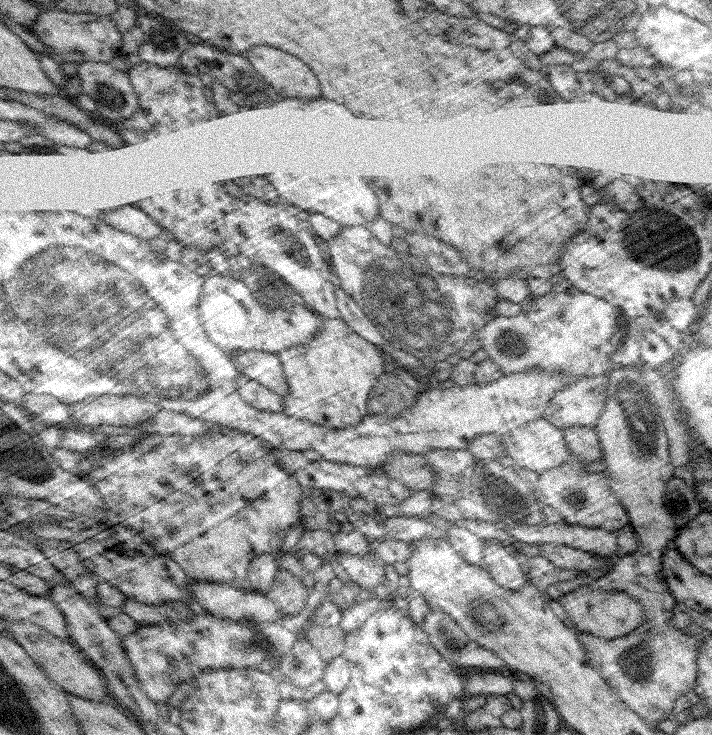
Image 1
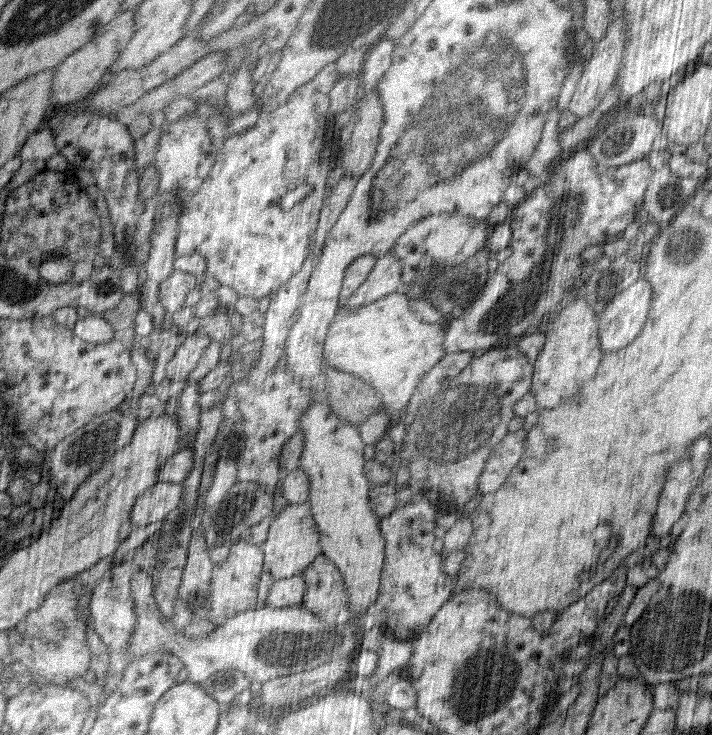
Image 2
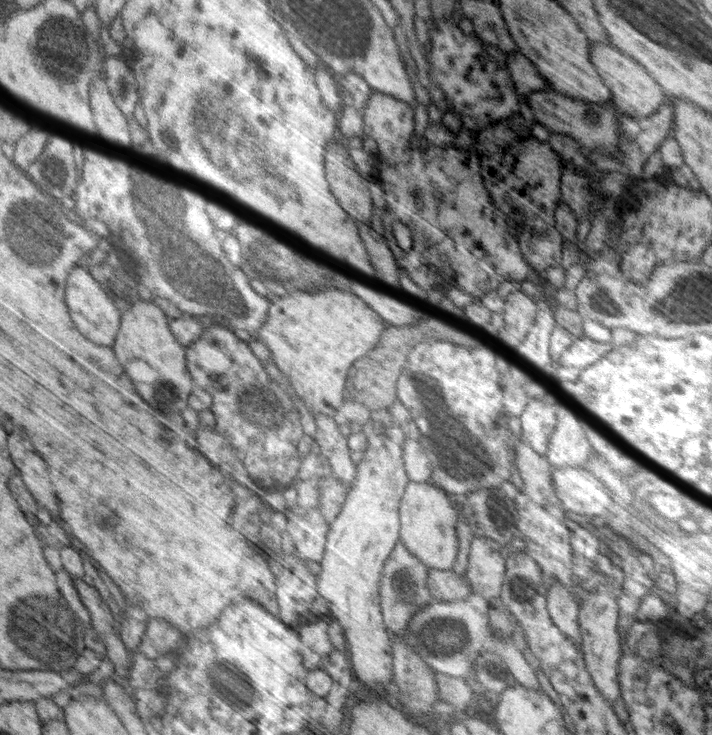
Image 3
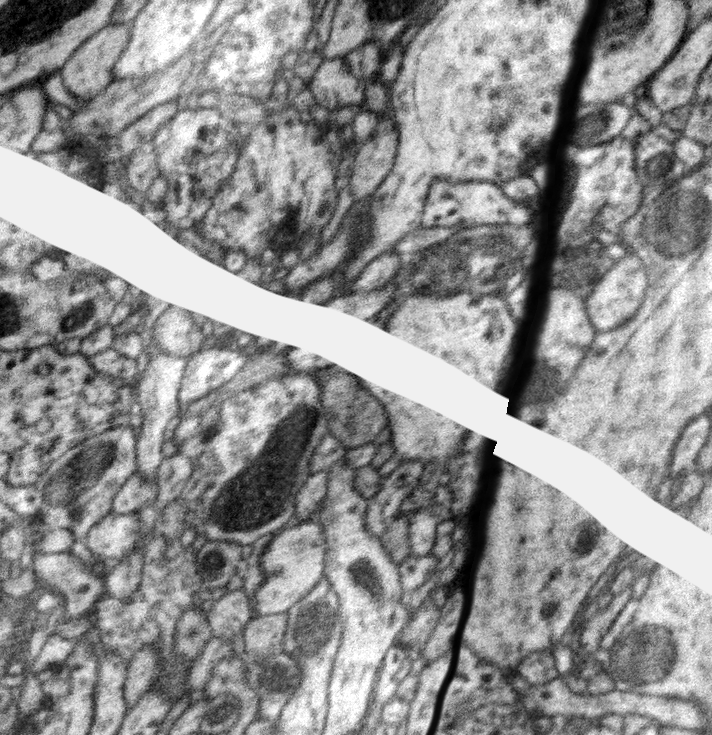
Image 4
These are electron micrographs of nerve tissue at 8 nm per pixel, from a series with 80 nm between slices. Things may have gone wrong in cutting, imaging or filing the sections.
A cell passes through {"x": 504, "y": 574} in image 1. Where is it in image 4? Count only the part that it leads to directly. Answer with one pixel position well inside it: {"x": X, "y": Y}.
{"x": 118, "y": 535}

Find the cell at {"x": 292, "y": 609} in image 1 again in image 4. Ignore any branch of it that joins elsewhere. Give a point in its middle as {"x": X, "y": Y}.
{"x": 174, "y": 332}

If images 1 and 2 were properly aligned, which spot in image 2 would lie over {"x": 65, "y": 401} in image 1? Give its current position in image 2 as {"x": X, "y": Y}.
{"x": 386, "y": 76}

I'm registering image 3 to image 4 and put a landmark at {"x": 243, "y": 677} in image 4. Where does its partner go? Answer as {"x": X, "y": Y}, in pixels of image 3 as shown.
{"x": 475, "y": 634}

